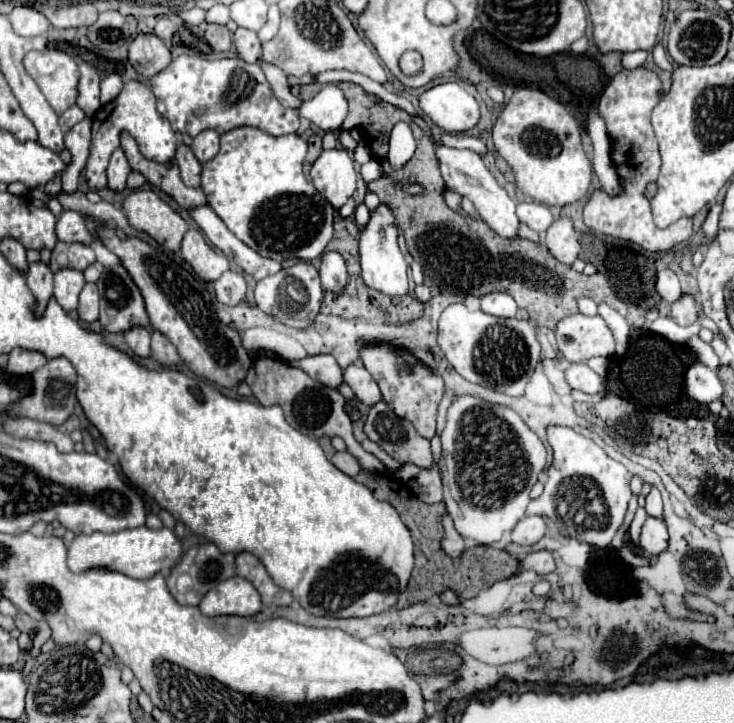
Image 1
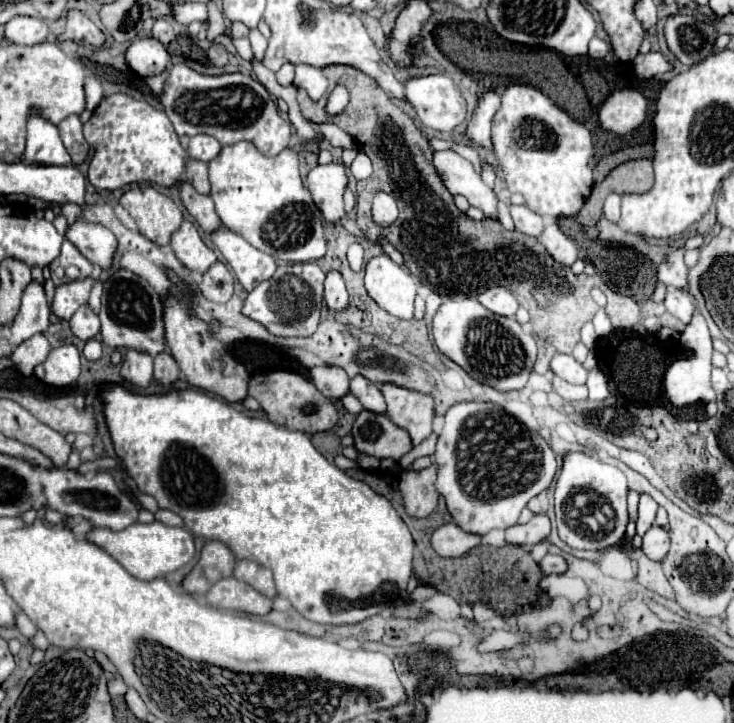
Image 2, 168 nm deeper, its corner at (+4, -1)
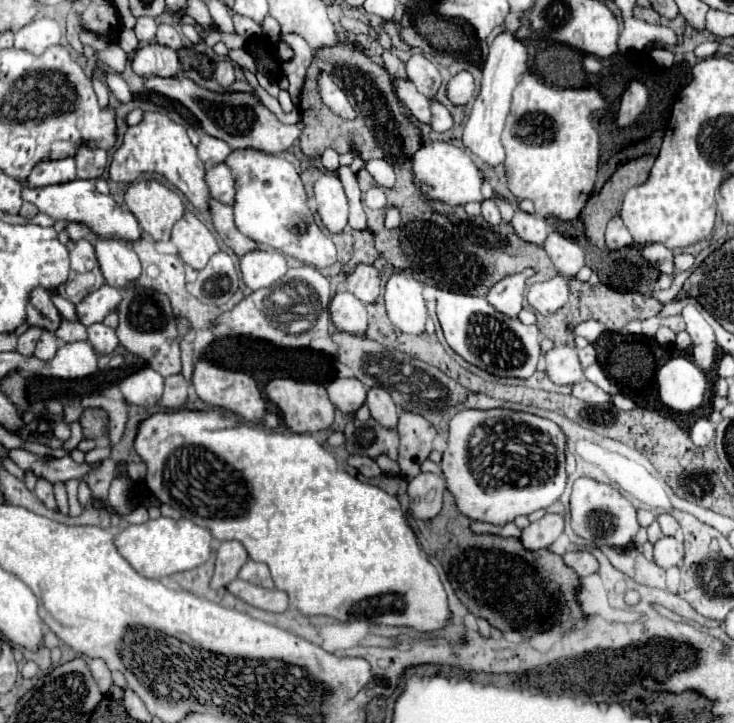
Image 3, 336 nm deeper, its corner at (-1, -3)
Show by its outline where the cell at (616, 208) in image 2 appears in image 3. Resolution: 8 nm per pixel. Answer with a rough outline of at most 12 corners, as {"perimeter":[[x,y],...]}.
{"perimeter":[[614,216],[606,228],[606,246],[620,250],[632,246],[622,218]]}

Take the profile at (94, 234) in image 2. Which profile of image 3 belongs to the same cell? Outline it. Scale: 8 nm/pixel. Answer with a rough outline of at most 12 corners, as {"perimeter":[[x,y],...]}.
{"perimeter":[[98,238],[106,284],[124,288],[142,268],[130,242]]}

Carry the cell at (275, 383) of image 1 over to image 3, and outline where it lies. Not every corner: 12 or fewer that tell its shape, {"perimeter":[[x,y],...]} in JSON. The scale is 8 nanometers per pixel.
{"perimeter":[[268,382],[290,432],[314,434],[334,422],[322,384]]}

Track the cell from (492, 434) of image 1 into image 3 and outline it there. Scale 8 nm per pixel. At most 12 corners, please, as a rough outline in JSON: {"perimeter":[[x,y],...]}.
{"perimeter":[[462,410],[442,456],[458,510],[490,524],[550,508],[566,434]]}

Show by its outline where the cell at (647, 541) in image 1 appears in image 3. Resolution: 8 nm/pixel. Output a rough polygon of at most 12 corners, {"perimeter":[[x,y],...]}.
{"perimeter":[[676,538],[654,544],[654,560],[662,568],[678,566],[684,544]]}

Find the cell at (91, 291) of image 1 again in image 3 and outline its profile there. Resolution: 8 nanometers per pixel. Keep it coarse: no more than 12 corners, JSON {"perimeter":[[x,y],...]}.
{"perimeter":[[104,324],[88,328],[88,342],[98,354],[112,354],[120,342]]}

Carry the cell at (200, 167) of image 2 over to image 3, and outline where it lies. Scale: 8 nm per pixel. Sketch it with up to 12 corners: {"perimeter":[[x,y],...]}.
{"perimeter":[[226,164],[206,170],[214,200],[234,204],[236,182]]}

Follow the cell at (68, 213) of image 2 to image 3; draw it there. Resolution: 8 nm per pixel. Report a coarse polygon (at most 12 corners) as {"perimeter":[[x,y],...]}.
{"perimeter":[[68,224],[72,242],[92,238],[90,230],[82,224]]}

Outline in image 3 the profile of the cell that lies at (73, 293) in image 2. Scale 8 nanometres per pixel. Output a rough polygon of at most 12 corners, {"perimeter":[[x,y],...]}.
{"perimeter":[[104,284],[76,308],[84,326],[118,312],[122,292]]}

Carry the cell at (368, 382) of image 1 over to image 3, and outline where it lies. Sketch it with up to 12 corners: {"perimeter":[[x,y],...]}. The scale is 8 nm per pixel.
{"perimeter":[[370,388],[366,404],[384,428],[396,428],[394,400],[384,388]]}

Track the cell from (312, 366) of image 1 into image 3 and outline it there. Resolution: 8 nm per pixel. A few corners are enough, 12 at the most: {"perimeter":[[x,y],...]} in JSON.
{"perimeter":[[336,378],[326,386],[332,404],[354,414],[366,402],[356,378]]}

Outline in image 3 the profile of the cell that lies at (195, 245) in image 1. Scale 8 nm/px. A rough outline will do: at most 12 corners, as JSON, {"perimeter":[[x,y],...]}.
{"perimeter":[[186,212],[172,228],[180,258],[202,270],[218,242]]}

